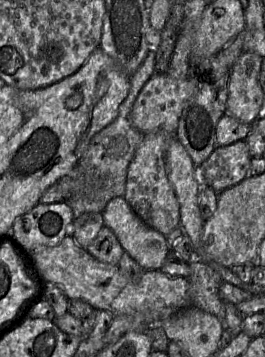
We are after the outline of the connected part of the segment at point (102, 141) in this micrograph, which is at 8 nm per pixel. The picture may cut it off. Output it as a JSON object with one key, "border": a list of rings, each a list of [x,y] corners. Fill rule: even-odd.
{"border":[[[149,51],[137,71],[130,76],[130,89],[127,97],[119,107],[116,119],[91,138],[87,149],[74,168],[78,169],[78,173],[94,173],[93,177],[97,182],[99,177],[99,190],[95,193],[85,196],[71,196],[67,201],[64,201],[72,209],[74,219],[85,213],[102,213],[111,199],[124,196],[128,167],[144,135],[133,127],[130,113],[141,89],[156,72],[155,59],[156,53]]]}

